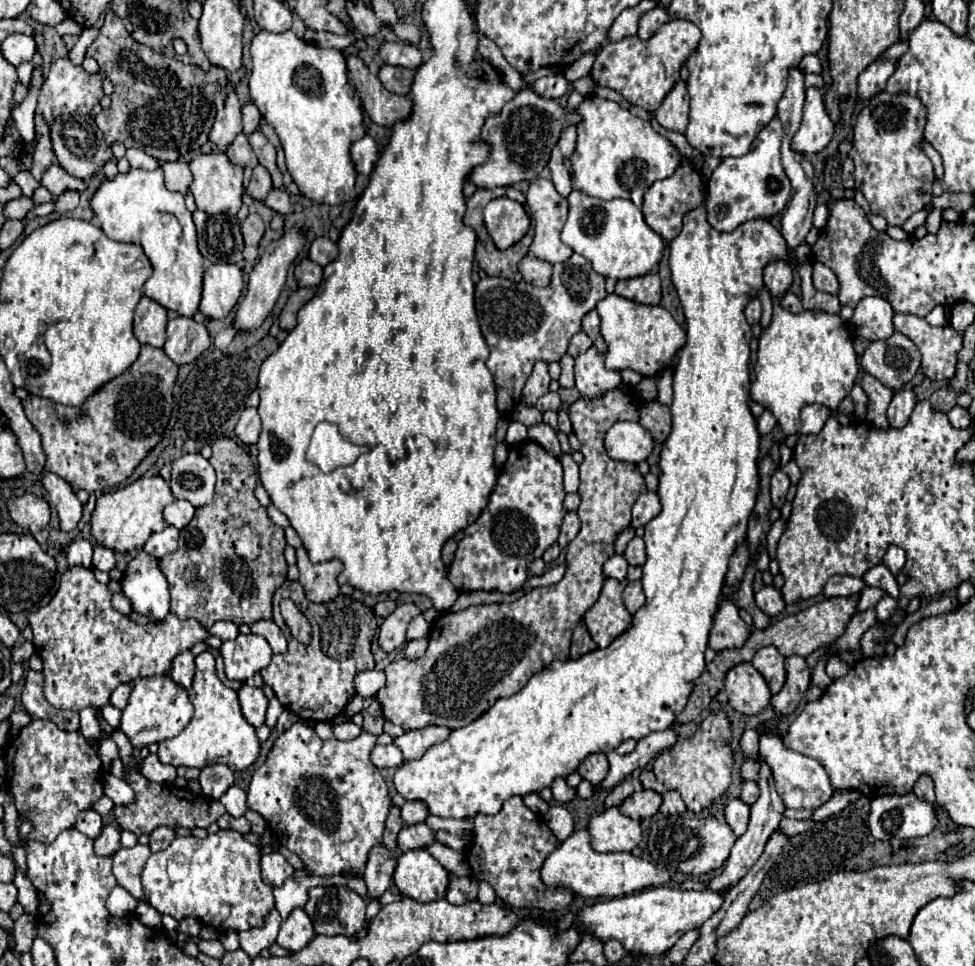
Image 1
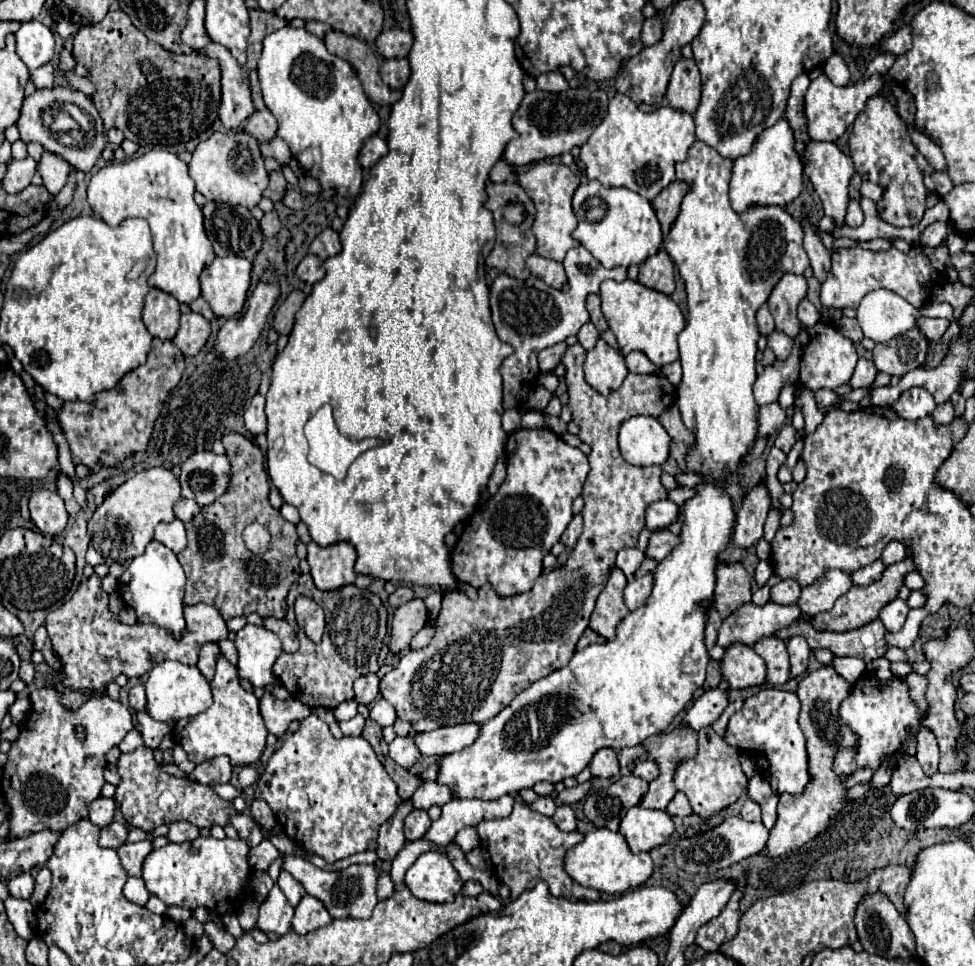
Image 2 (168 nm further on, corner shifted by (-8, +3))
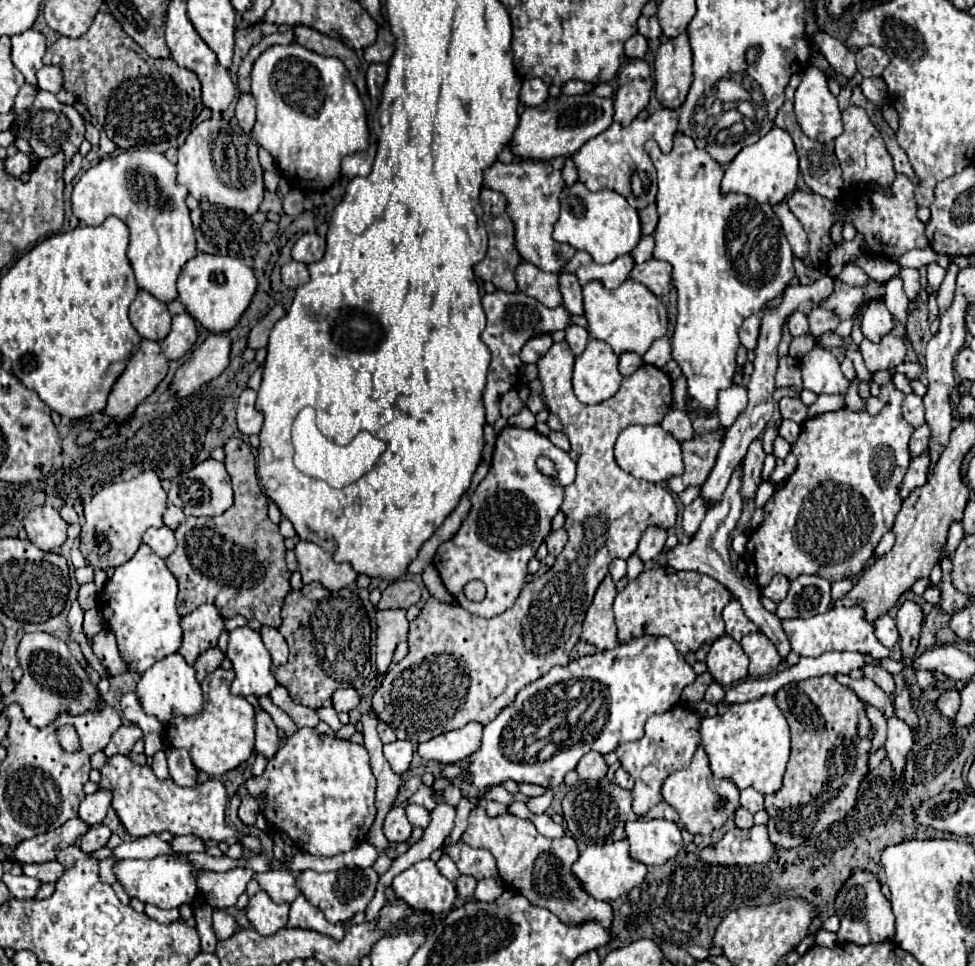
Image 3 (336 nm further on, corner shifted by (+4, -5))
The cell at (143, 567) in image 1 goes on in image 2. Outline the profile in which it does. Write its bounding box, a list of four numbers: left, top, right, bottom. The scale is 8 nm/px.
[118,541,186,639]

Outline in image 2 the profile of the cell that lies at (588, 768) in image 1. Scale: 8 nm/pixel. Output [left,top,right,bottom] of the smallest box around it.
[590,749,618,777]

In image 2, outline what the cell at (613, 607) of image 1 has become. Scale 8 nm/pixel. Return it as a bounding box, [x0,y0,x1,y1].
[590,569,630,639]

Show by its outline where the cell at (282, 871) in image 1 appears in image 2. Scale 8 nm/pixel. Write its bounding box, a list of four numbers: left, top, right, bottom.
[282,855,380,919]

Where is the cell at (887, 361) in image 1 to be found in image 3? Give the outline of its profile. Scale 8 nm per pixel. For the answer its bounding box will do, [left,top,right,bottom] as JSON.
[860,335,908,373]

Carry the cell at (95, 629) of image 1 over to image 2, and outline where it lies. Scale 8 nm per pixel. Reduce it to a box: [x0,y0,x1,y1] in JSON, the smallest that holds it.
[46,575,228,691]

